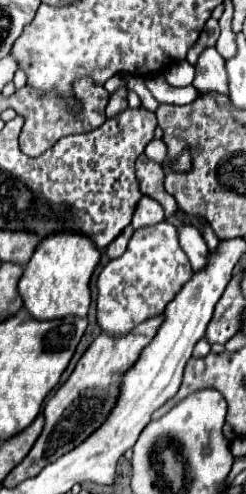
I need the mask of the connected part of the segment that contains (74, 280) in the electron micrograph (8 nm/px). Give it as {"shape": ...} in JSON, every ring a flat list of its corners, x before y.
{"shape":[[55,234,45,238,37,248,19,280,23,308,37,320,55,320,65,316,87,316,91,294,89,280,99,262,95,244,77,234]]}

